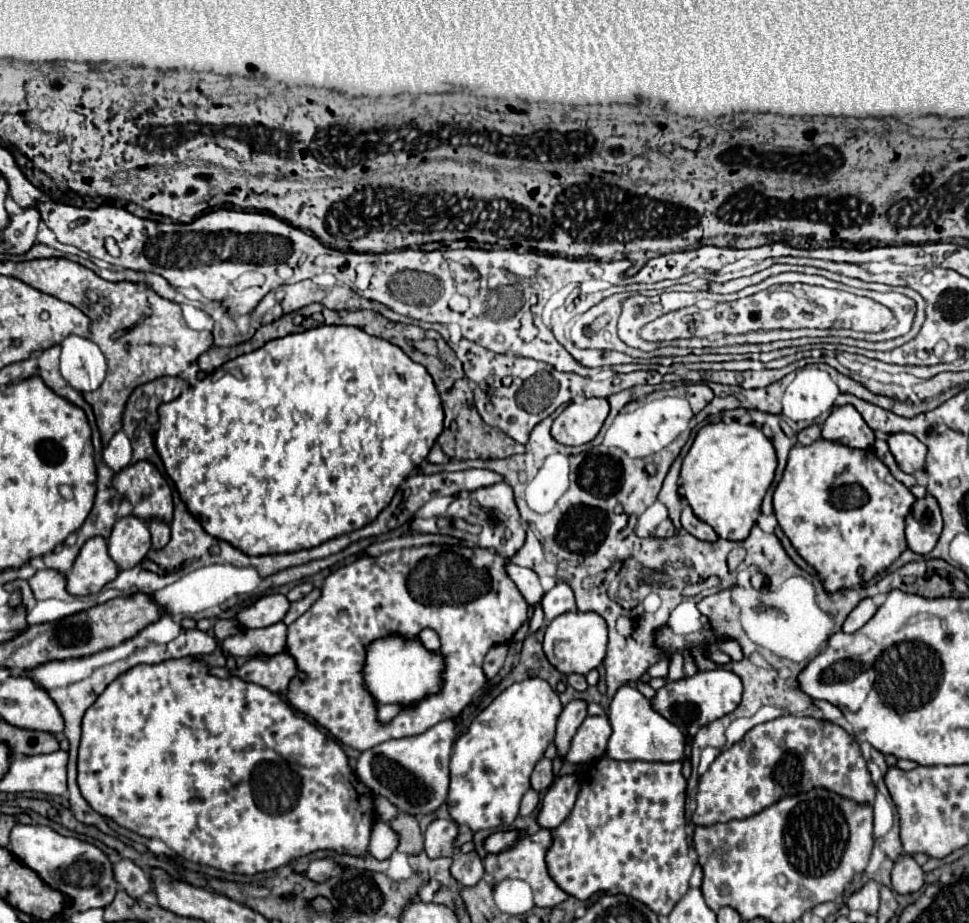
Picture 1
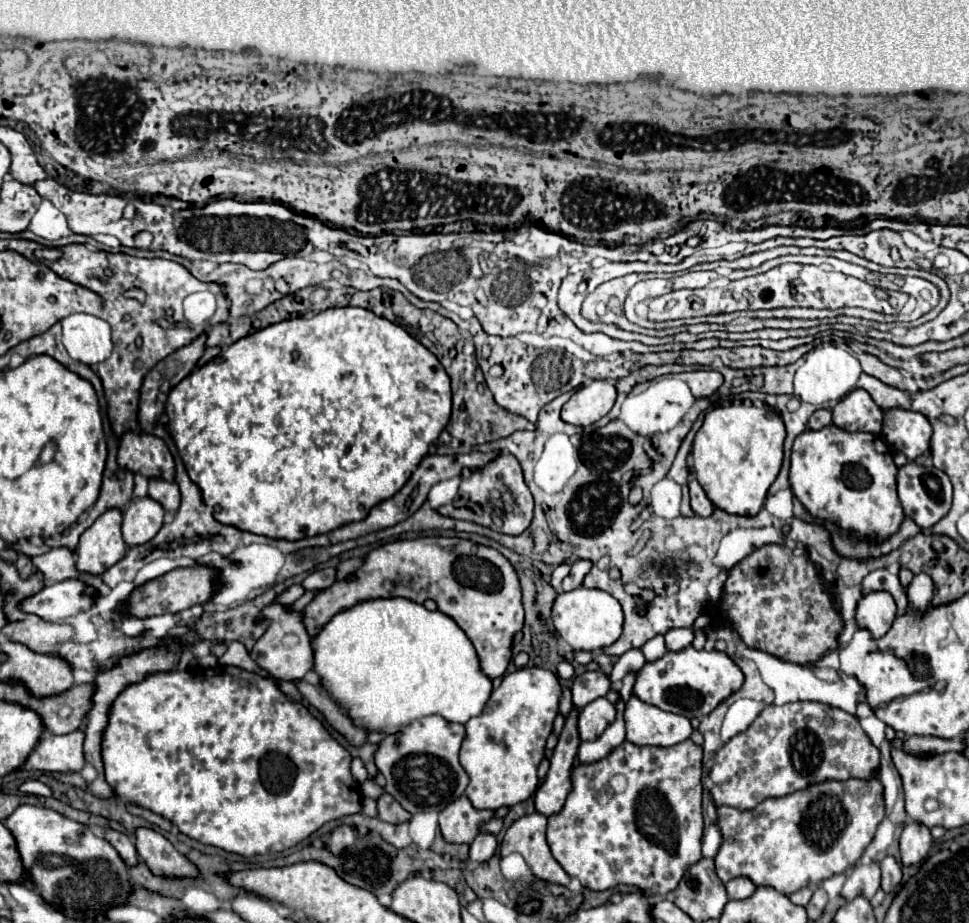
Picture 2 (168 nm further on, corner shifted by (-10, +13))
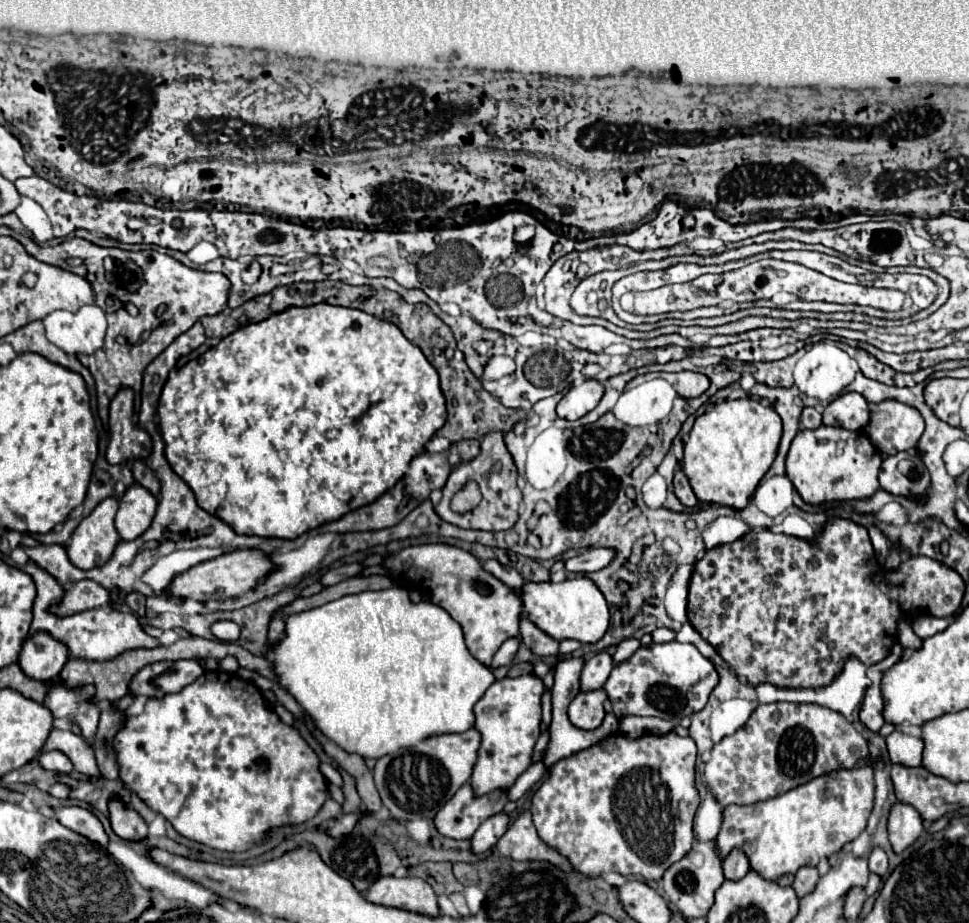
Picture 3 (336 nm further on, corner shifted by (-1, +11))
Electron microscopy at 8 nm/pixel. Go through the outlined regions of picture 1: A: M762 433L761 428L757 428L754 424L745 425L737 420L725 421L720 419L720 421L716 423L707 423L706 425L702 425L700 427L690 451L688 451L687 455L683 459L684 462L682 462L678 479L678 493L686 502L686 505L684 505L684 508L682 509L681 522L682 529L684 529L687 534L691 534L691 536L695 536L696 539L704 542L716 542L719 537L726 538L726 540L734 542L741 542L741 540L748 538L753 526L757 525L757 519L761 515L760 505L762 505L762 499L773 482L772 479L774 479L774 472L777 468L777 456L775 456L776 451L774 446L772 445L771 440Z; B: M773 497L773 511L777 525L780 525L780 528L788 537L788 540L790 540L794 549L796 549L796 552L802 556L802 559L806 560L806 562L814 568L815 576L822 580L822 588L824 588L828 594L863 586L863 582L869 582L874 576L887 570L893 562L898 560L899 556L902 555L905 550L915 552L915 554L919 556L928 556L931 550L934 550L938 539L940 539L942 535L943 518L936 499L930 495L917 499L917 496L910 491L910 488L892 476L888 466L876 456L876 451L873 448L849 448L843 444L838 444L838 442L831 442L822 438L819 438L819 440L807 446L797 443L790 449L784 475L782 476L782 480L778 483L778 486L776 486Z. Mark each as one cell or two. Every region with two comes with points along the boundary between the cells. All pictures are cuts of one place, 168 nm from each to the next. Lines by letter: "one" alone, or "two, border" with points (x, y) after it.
A: two, border (686, 504), (713, 529), (718, 537)
B: two, border (917, 499), (905, 520), (904, 534), (909, 549)

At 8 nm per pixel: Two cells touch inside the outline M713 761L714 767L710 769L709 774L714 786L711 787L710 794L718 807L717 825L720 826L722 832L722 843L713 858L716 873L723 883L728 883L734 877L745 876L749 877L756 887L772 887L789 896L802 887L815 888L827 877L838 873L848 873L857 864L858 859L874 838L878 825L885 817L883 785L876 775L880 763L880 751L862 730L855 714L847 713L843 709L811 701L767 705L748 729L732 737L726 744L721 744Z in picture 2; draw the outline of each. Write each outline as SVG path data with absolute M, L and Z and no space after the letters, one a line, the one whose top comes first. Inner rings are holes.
M797 701L784 705L767 705L743 733L738 733L721 744L713 757L714 767L710 769L713 787L710 794L717 807L730 806L736 809L754 809L764 799L786 797L795 791L806 789L827 780L845 781L850 778L870 779L877 774L880 751L866 732L859 719L843 709L811 701Z
M877 775L870 777L870 779L856 779L850 778L845 781L835 781L827 780L821 783L816 783L815 785L809 785L806 789L801 789L801 791L795 791L791 795L786 795L786 797L769 798L764 799L759 805L756 805L754 809L741 810L730 806L721 806L717 809L717 825L720 826L722 832L722 843L720 845L718 853L716 853L714 858L716 873L723 883L728 883L728 881L734 879L734 877L745 876L749 877L749 880L753 881L756 887L772 887L784 895L789 895L802 889L802 887L811 887L822 884L822 881L827 877L832 877L832 875L837 875L838 873L848 873L855 864L857 864L858 859L864 853L864 850L870 845L872 838L877 831L878 825L882 822L885 817L885 806L884 806L884 796L883 785L880 783Z

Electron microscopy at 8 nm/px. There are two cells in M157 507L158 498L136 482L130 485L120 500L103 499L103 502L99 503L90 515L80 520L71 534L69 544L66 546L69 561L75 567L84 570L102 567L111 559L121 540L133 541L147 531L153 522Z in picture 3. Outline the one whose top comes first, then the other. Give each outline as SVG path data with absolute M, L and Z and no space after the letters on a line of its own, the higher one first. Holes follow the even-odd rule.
M134 482L118 503L119 510L114 520L115 530L121 536L122 541L138 539L153 522L158 507L158 498L145 487Z
M103 499L90 515L80 520L66 546L69 561L79 569L102 567L111 559L121 536L114 526L118 500Z

